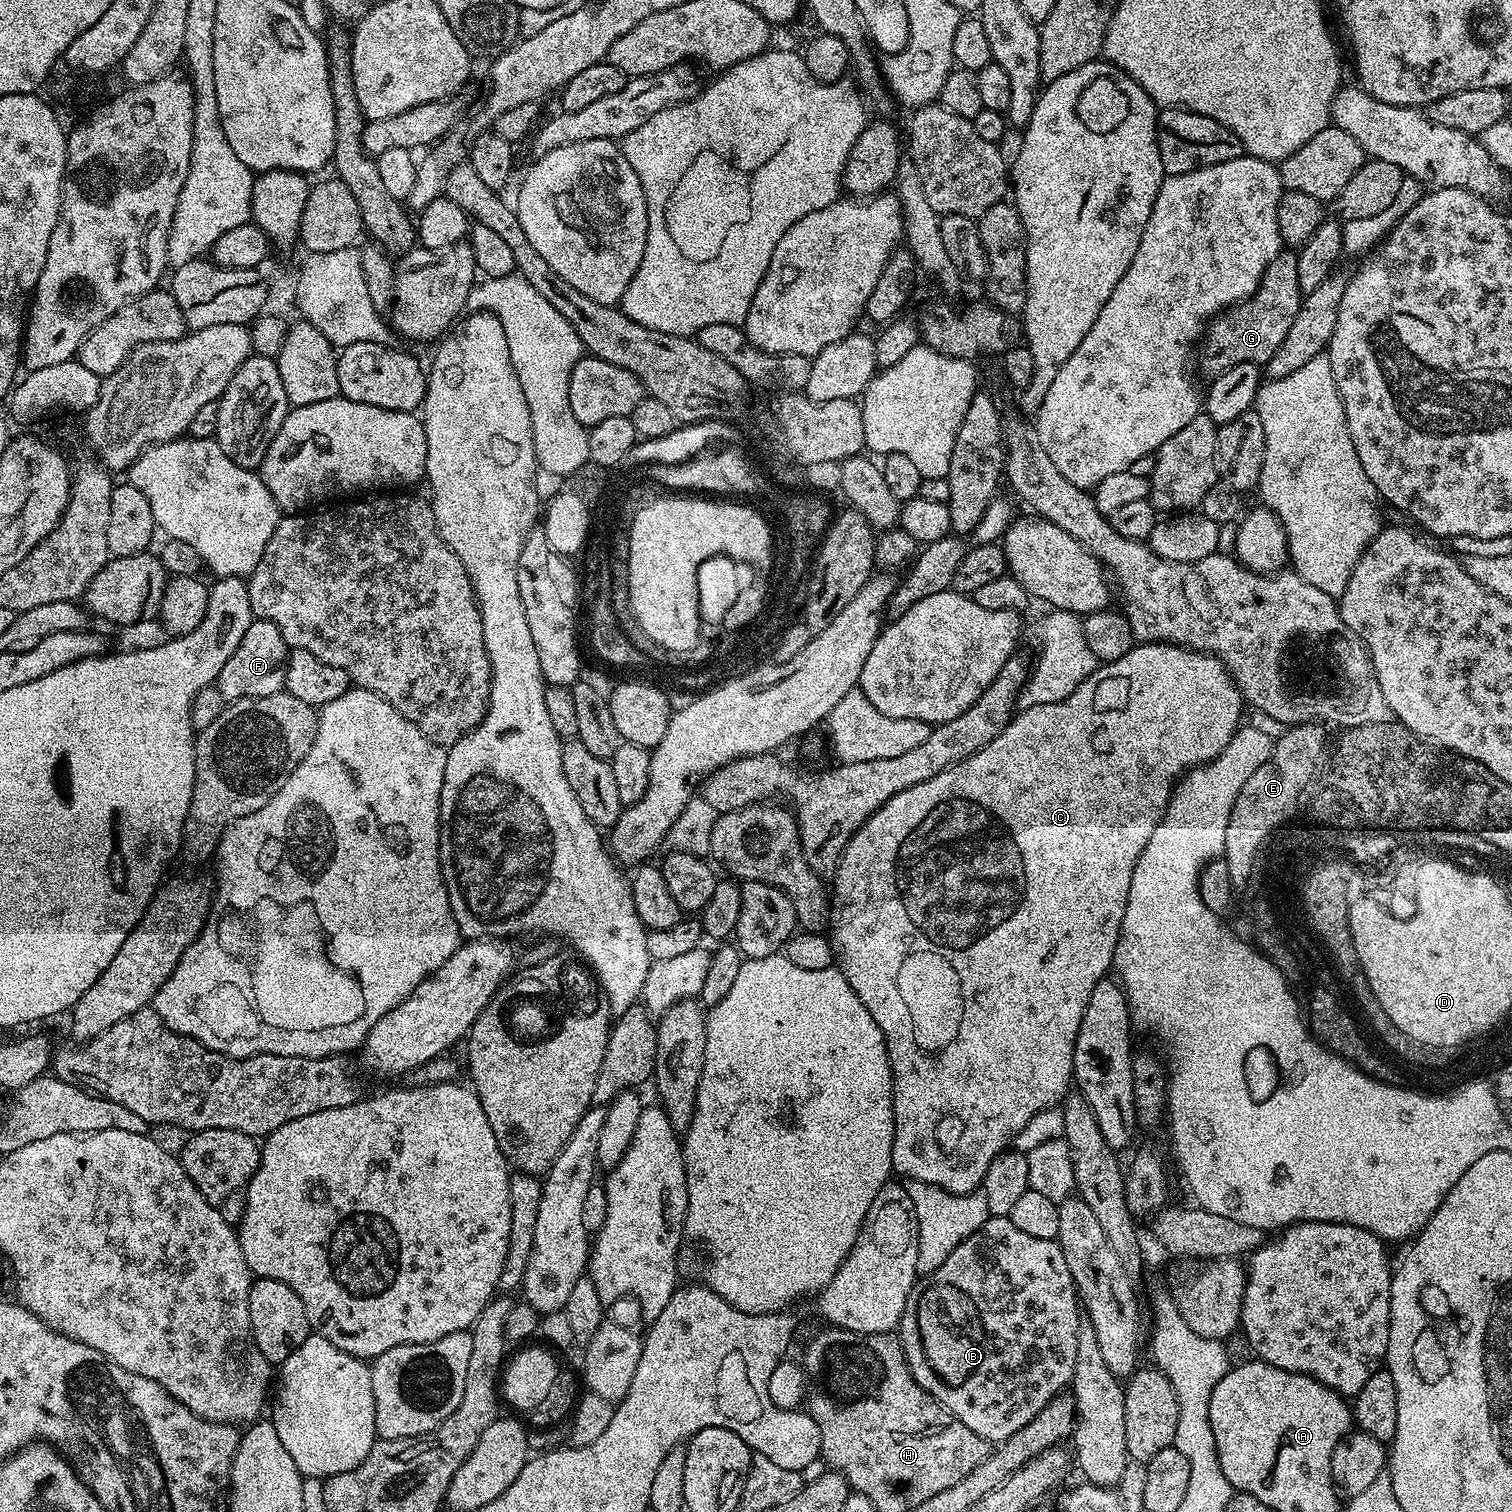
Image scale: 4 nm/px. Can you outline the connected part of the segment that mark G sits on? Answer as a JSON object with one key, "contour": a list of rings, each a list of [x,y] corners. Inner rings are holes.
{"contour":[[[1281,250],[1274,258],[1274,262],[1270,262],[1270,266],[1266,266],[1264,277],[1256,293],[1243,300],[1241,304],[1233,304],[1231,308],[1221,312],[1207,325],[1202,336],[1204,353],[1201,356],[1199,353],[1198,368],[1200,364],[1201,370],[1208,375],[1208,378],[1215,378],[1230,366],[1238,366],[1239,364],[1267,365],[1268,360],[1274,358],[1274,350],[1278,350],[1278,346],[1282,346],[1282,342],[1286,342],[1286,334],[1290,334],[1290,325],[1294,323],[1294,318],[1298,318],[1301,299],[1296,252]]]}

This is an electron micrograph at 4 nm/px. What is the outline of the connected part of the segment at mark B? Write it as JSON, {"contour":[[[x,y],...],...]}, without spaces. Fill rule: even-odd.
{"contour":[[[993,1216],[977,1232],[970,1234],[970,1238],[954,1246],[946,1262],[930,1273],[927,1280],[925,1288],[920,1282],[912,1287],[898,1325],[898,1339],[904,1347],[910,1374],[914,1382],[918,1382],[918,1386],[929,1392],[942,1407],[950,1410],[962,1426],[974,1430],[974,1434],[986,1441],[1002,1442],[1010,1438],[1010,1434],[1022,1430],[1030,1418],[1022,1418],[1022,1412],[1016,1412],[1018,1404],[1012,1392],[1004,1392],[1010,1386],[1004,1386],[1002,1382],[1004,1370],[1000,1356],[1006,1356],[1010,1341],[1007,1335],[995,1336],[995,1332],[1002,1331],[1004,1327],[1007,1329],[1022,1312],[1029,1312],[1032,1302],[1048,1302],[1048,1345],[1056,1346],[1059,1340],[1068,1346],[1075,1345],[1081,1313],[1070,1266],[1066,1266],[1066,1258],[1056,1240],[1022,1234],[1022,1230],[1018,1230],[1007,1216]]]}

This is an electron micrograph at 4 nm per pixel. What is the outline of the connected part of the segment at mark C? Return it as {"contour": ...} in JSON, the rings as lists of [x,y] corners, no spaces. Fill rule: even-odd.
{"contour":[[[1137,643],[1122,658],[1118,658],[1109,664],[1100,664],[1095,672],[1081,682],[1076,690],[1064,701],[1051,702],[1046,706],[1030,706],[1020,708],[1012,721],[978,754],[966,758],[957,764],[951,764],[942,774],[934,774],[926,782],[918,782],[918,786],[910,786],[910,790],[902,790],[902,794],[894,794],[890,802],[886,802],[879,808],[871,818],[850,838],[846,850],[840,859],[840,865],[836,868],[836,875],[832,884],[832,908],[830,907],[830,939],[835,963],[840,973],[850,982],[854,994],[870,1010],[870,1018],[878,1022],[878,1030],[882,1030],[884,1041],[888,1047],[888,1061],[892,1071],[892,1105],[894,1106],[894,1146],[892,1147],[892,1170],[897,1177],[904,1180],[917,1180],[926,1182],[930,1186],[938,1186],[950,1194],[966,1194],[975,1192],[981,1187],[983,1176],[990,1167],[999,1152],[1004,1151],[1013,1143],[1015,1136],[1034,1114],[1047,1108],[1055,1109],[1057,1105],[1069,1095],[1074,1084],[1072,1075],[1072,1063],[1074,1062],[1074,1042],[1078,1038],[1078,1026],[1082,1026],[1082,1014],[1086,1014],[1086,1002],[1090,1002],[1090,994],[1094,986],[1098,986],[1100,980],[1109,975],[1112,968],[1114,950],[1118,946],[1118,934],[1122,930],[1122,914],[1126,914],[1126,898],[1130,898],[1130,878],[1134,878],[1134,866],[1146,850],[1146,842],[1150,842],[1150,834],[1154,834],[1154,826],[1164,817],[1164,811],[1168,809],[1168,800],[1172,796],[1172,790],[1185,774],[1202,764],[1209,764],[1234,738],[1237,728],[1241,727],[1240,715],[1246,709],[1246,701],[1241,696],[1238,686],[1232,681],[1232,675],[1225,668],[1224,662],[1209,652],[1196,652],[1192,648],[1182,648],[1179,644],[1146,644]]]}

